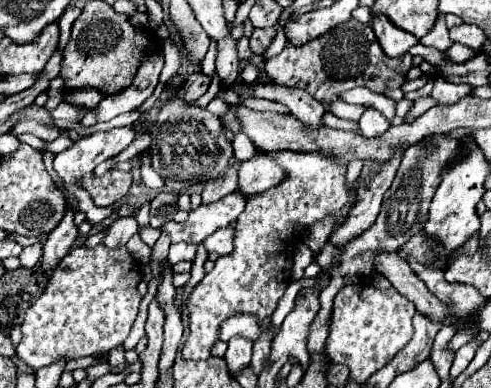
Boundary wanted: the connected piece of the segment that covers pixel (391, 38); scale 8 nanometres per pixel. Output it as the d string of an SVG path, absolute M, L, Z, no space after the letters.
M372 16L372 30L388 56L402 56L408 52L410 46L418 42L416 36L402 32L402 28L394 26L386 16Z

